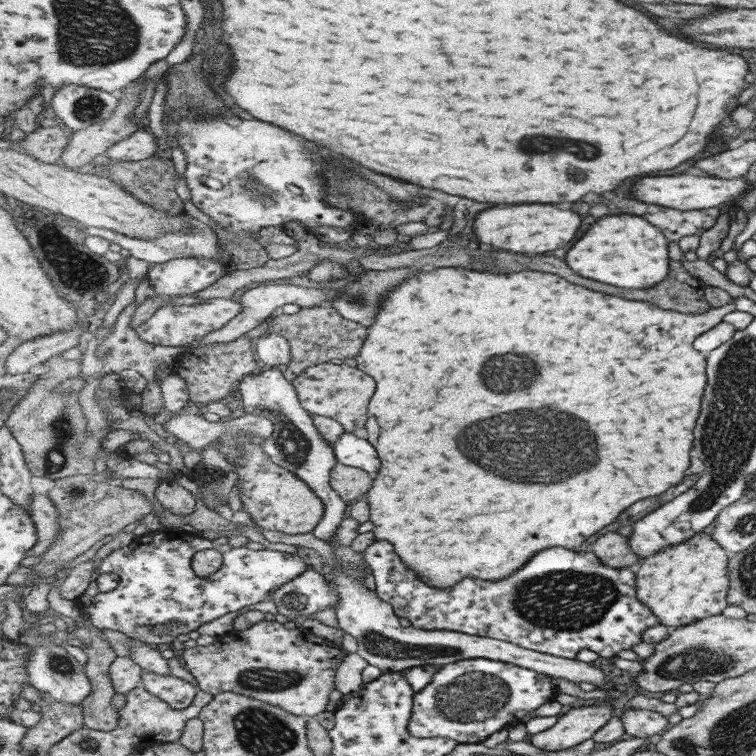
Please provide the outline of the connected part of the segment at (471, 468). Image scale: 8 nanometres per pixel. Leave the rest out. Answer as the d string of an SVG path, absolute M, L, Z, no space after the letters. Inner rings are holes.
M435 265L421 268L409 280L404 280L386 294L373 326L369 327L369 338L366 338L365 346L355 358L359 362L356 367L377 380L377 392L371 400L367 422L367 440L375 442L379 458L383 458L383 470L379 472L379 478L375 480L375 486L369 494L370 520L377 524L377 530L372 531L375 539L395 542L395 550L411 570L417 572L423 582L435 588L453 588L465 578L497 582L499 578L515 574L515 570L525 566L533 554L546 548L562 546L569 550L579 550L588 538L606 526L613 526L635 502L663 494L671 486L683 482L683 470L689 464L687 452L693 442L691 430L695 426L699 398L705 386L705 360L697 350L693 350L691 342L719 324L721 318L733 310L735 305L729 303L722 307L711 307L701 314L683 314L657 308L651 302L625 300L587 290L585 286L575 286L557 274L547 272L515 272L499 276L477 272L468 267ZM493 356L497 358L489 368L485 368L487 360Z

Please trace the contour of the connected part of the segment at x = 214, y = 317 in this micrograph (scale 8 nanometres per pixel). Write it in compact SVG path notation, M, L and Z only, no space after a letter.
M208 299L199 305L165 305L155 309L154 315L135 330L138 336L152 345L183 346L190 345L208 332L225 326L242 309L239 302L230 299Z

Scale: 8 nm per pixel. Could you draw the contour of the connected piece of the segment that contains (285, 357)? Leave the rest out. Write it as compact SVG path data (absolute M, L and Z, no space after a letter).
M267 333L255 340L255 351L260 364L288 370L293 367L291 342L279 333Z

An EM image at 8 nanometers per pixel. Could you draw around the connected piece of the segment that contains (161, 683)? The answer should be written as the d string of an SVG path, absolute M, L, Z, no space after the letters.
M146 671L142 676L142 686L151 694L167 702L171 709L184 710L191 707L200 688L175 676Z

